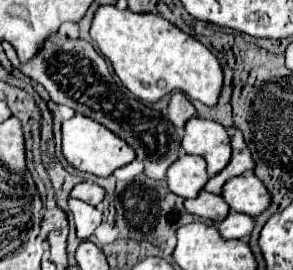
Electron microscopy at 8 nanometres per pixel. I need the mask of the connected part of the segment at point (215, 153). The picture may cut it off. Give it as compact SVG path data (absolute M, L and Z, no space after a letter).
M204 118L188 120L186 134L182 138L182 150L186 154L202 156L208 164L210 178L222 172L228 164L228 158L232 156L228 130L222 124Z

